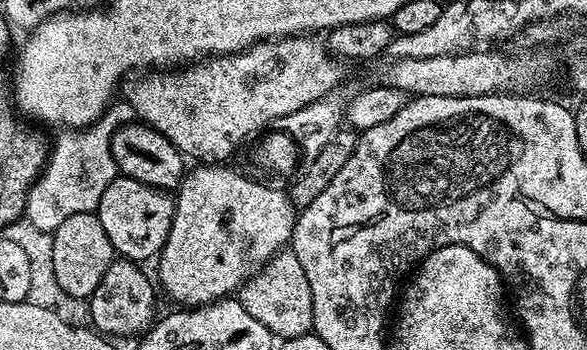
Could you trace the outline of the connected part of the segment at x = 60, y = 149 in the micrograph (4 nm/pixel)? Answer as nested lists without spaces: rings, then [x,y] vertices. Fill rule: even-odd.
[[[98,120],[80,131],[62,132],[65,134],[52,142],[49,160],[29,192],[33,203],[33,214],[29,219],[39,230],[53,234],[63,219],[97,210],[103,191],[107,191],[107,187],[119,176],[110,145],[113,129],[103,121]]]

